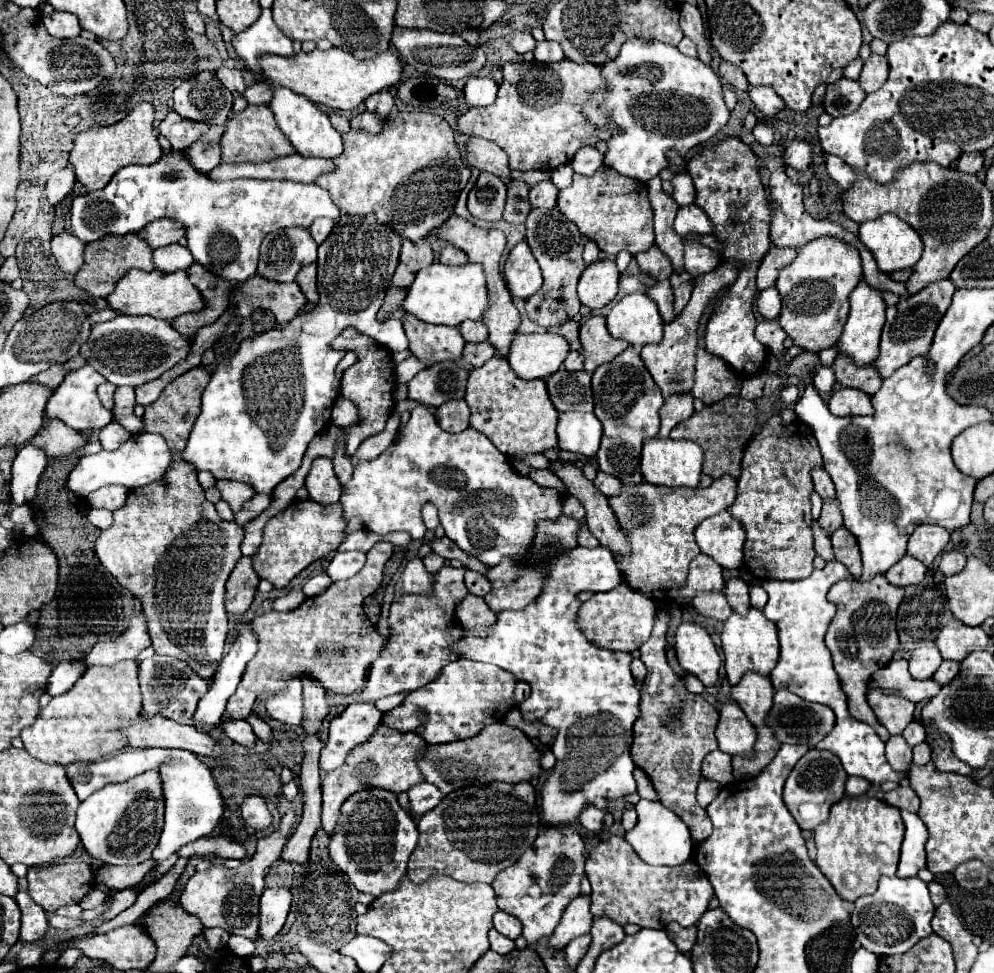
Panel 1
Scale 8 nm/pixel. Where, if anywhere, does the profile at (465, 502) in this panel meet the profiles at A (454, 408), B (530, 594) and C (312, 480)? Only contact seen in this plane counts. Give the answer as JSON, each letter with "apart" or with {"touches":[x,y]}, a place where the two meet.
{"A":{"touches":[446,430]},"B":{"touches":[530,543]},"C":{"touches":[341,492]}}

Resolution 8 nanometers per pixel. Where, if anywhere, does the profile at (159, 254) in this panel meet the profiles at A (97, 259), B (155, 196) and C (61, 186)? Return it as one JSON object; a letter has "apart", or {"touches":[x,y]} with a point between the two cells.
{"A":{"touches":[152,259]},"B":{"touches":[190,251]},"C":"apart"}

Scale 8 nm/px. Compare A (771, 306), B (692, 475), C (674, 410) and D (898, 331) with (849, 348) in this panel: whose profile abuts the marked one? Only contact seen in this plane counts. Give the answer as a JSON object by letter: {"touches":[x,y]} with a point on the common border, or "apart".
{"A":"apart","B":"apart","C":"apart","D":{"touches":[880,336]}}

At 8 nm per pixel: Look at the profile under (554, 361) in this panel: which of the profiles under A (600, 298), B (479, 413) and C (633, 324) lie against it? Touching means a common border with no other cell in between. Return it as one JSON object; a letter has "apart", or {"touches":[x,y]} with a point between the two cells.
{"A":"apart","B":{"touches":[519,376]},"C":"apart"}

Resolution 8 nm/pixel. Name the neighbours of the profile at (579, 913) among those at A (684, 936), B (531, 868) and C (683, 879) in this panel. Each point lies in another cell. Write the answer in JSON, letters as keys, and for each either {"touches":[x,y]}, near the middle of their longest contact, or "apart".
{"A":"apart","B":{"touches":[561,915]},"C":{"touches":[589,909]}}

